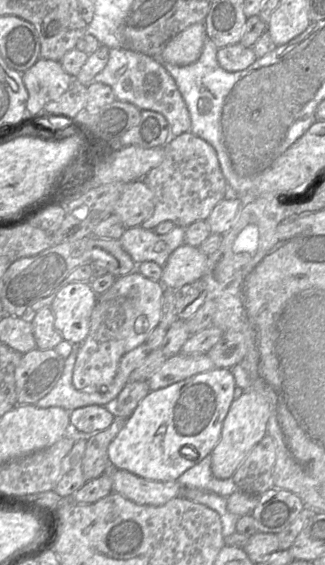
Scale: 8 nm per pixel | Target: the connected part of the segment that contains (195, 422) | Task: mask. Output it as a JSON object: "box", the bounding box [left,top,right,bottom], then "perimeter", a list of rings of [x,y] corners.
{"box":[109,367,235,481],"perimeter":[[[215,367],[150,391],[109,444],[110,466],[148,480],[176,481],[186,470],[212,453],[235,399],[235,387],[231,369]]]}

